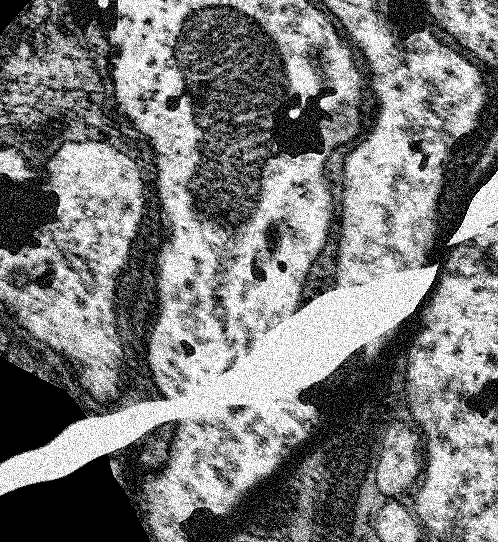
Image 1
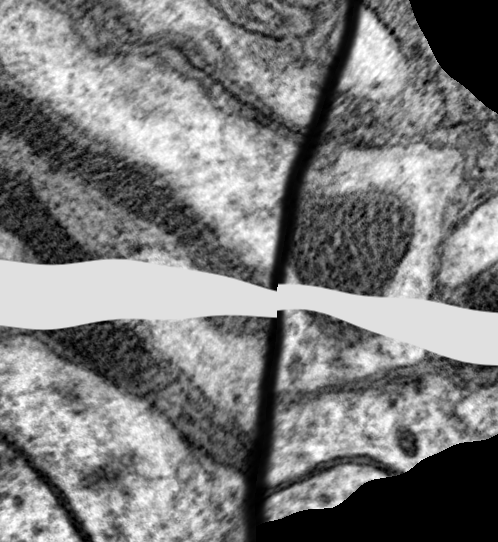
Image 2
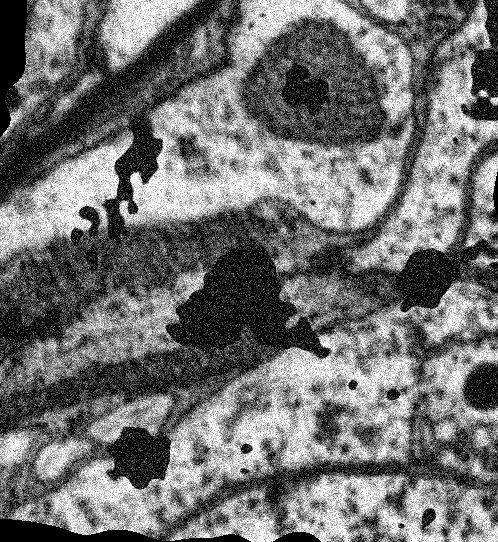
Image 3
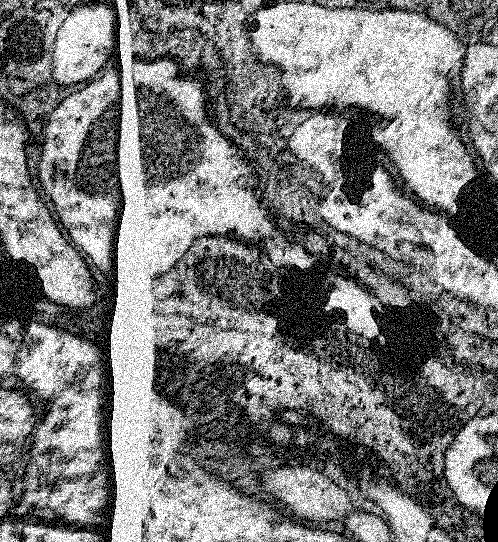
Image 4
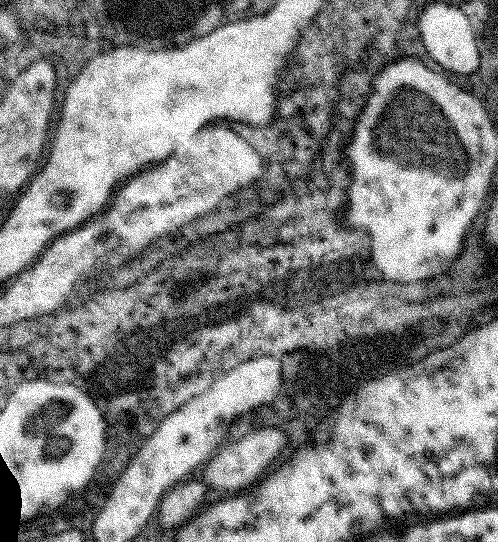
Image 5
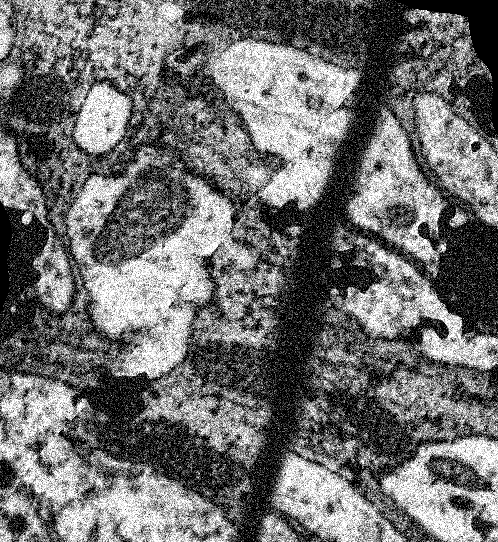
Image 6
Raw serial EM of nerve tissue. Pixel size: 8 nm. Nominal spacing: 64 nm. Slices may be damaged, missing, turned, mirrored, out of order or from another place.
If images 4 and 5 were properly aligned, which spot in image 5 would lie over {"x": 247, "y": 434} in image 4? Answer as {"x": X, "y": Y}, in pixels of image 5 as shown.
{"x": 278, "y": 398}

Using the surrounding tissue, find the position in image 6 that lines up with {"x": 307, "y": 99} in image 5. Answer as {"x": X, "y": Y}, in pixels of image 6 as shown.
{"x": 265, "y": 153}

